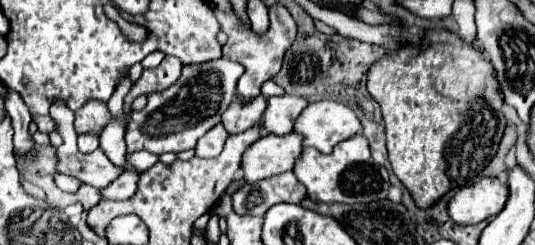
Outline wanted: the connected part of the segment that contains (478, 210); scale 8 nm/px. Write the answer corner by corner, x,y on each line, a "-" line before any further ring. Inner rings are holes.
482,178
478,184
460,188
448,202
450,218
460,226
478,224
496,216
508,200
508,188
498,178

